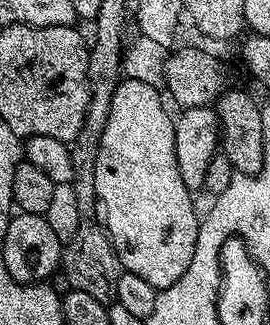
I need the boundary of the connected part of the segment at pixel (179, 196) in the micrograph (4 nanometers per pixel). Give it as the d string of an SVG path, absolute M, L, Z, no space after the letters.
M121 79L114 90L110 118L102 134L94 166L94 186L98 190L99 203L108 207L106 232L116 257L120 259L121 269L138 274L138 278L150 282L150 286L157 290L174 286L174 282L186 274L186 266L190 266L190 258L194 258L201 222L192 205L193 193L189 192L186 182L182 182L182 174L178 174L178 158L174 154L176 125L173 117L168 117L163 99L165 97L159 88L138 80Z

